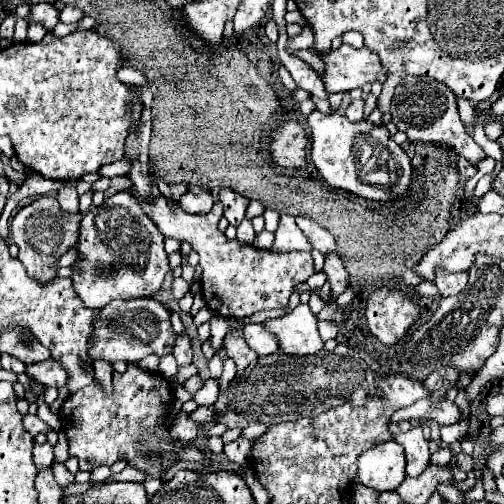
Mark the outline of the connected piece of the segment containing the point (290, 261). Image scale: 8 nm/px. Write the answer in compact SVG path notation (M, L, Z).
M130 189L144 213L156 223L158 231L164 237L174 237L180 243L190 243L192 249L200 255L202 267L202 295L208 307L222 317L244 317L262 309L278 309L288 305L288 297L294 291L294 285L306 281L314 275L312 255L308 251L290 251L290 253L272 253L262 251L240 241L228 241L224 233L218 231L218 221L224 215L222 203L214 203L212 211L206 215L190 215L182 211L178 201L168 201L164 195L144 199L138 191Z

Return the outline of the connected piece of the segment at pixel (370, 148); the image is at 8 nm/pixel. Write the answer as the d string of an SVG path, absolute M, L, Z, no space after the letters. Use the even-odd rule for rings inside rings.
M318 109L306 115L306 121L312 141L310 159L328 185L372 201L394 201L408 191L412 175L410 159L402 147L394 143L384 125L370 121L352 123L340 113L326 115Z

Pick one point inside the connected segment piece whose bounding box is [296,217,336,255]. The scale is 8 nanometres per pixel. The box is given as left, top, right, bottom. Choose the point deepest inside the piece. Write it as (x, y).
(319, 238)

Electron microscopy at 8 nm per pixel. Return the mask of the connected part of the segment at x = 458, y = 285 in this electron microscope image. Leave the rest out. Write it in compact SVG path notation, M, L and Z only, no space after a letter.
M436 271L436 283L434 283L440 291L442 297L452 297L452 295L460 295L460 291L464 291L464 287L468 285L468 273L444 273L444 271Z

